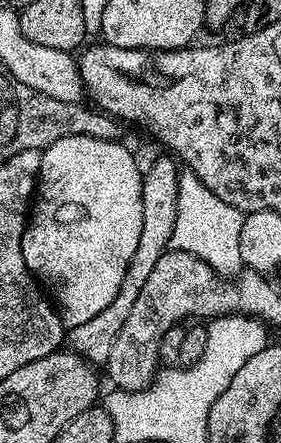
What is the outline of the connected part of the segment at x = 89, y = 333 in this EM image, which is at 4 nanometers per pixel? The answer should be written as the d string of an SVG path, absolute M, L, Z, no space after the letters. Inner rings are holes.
M160 157L152 166L143 170L142 176L142 235L138 235L138 248L134 251L134 259L130 259L130 267L126 271L126 279L122 279L122 287L118 287L118 295L110 302L110 307L87 323L67 330L66 341L71 352L92 362L97 367L104 367L114 348L114 339L118 339L118 331L122 331L130 310L134 308L134 299L138 299L146 278L154 272L158 259L169 252L174 235L174 219L178 215L178 183L181 170L175 169L166 158Z

